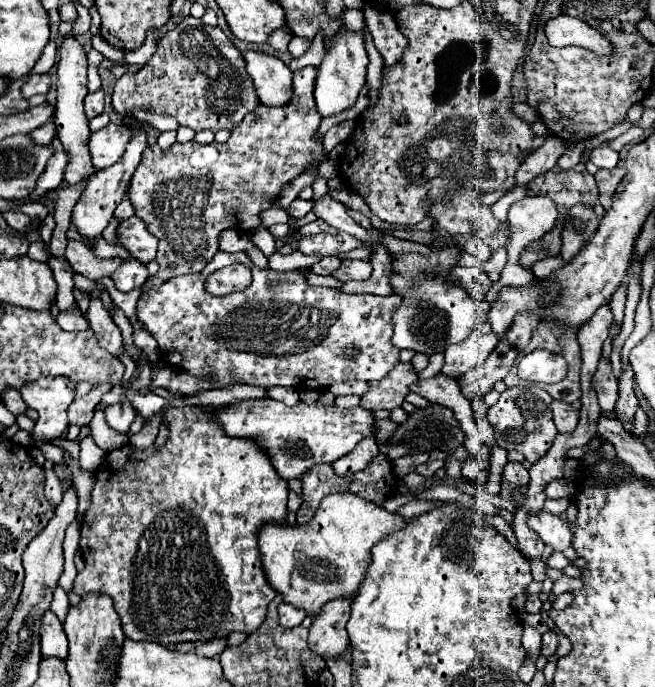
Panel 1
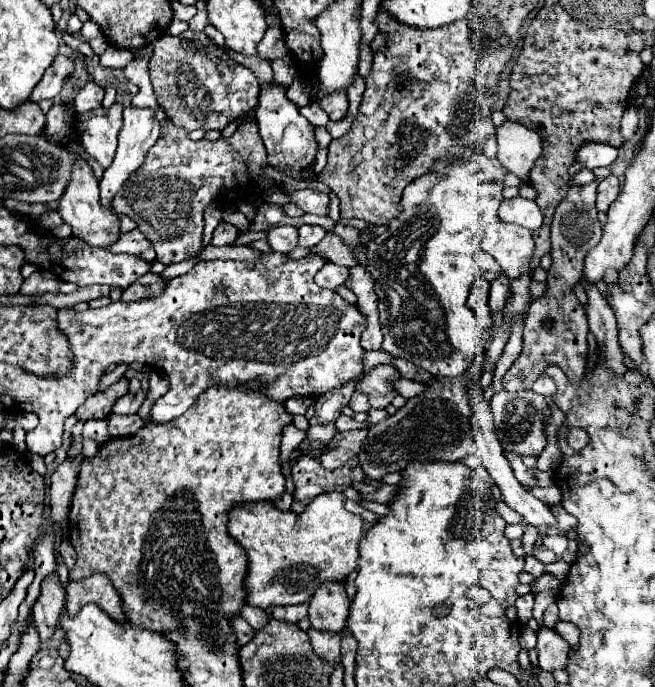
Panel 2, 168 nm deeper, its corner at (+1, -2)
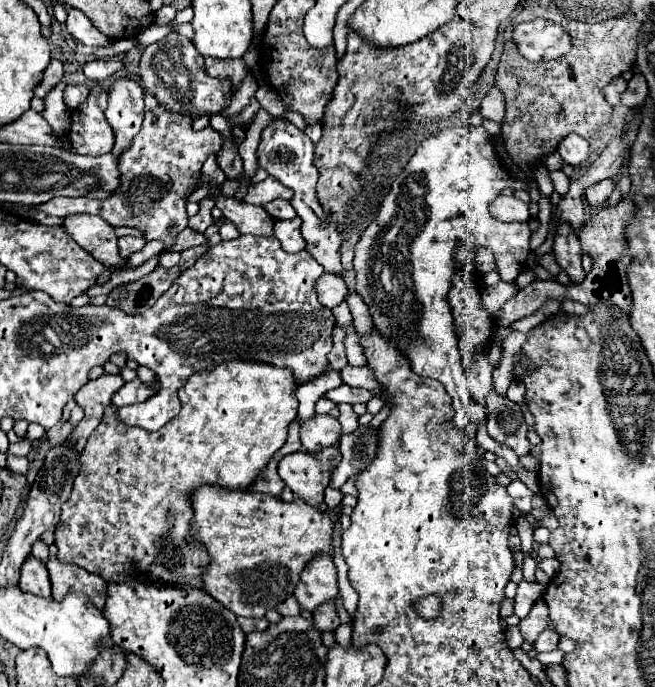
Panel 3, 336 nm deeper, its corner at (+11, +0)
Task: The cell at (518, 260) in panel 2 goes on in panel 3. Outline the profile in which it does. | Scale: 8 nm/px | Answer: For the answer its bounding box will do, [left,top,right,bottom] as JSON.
[355,126,530,431]

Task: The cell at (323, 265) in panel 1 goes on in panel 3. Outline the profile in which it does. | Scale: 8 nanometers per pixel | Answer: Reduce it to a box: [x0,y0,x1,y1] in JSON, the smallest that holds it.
[315,273,347,309]

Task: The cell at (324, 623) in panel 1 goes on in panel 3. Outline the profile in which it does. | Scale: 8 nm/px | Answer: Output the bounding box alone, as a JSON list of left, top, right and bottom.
[295,555,339,611]

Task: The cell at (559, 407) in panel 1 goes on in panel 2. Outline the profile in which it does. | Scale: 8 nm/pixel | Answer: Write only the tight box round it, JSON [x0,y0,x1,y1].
[533,375,555,397]

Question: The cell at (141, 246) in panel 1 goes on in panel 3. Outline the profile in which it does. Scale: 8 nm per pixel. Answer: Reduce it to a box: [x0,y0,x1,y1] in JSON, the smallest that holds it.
[119,237,145,259]

